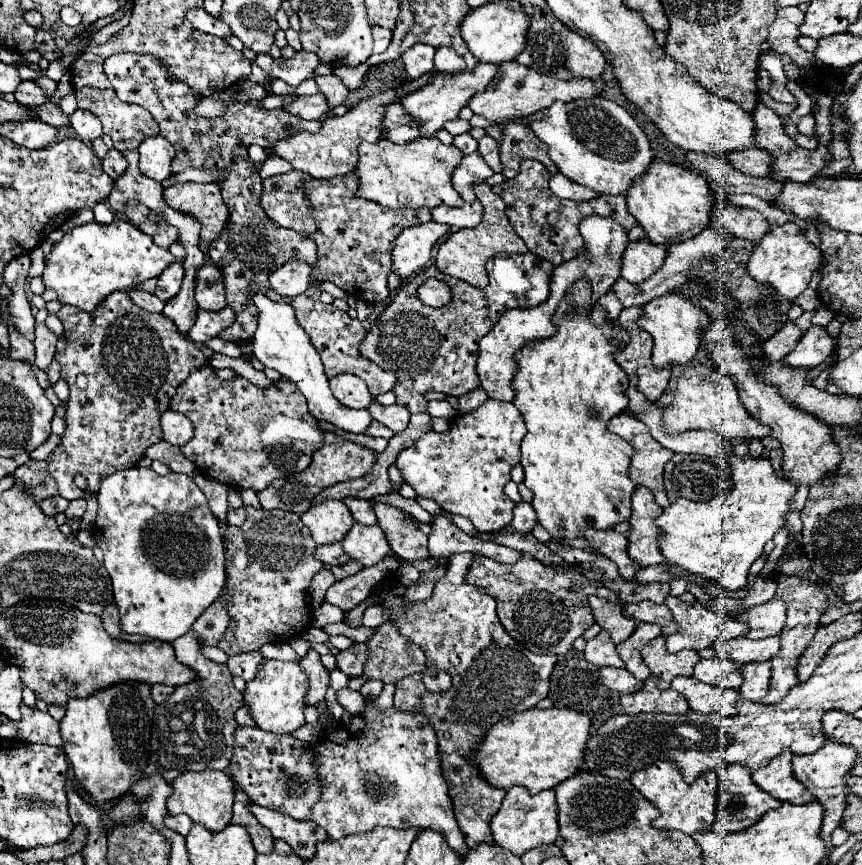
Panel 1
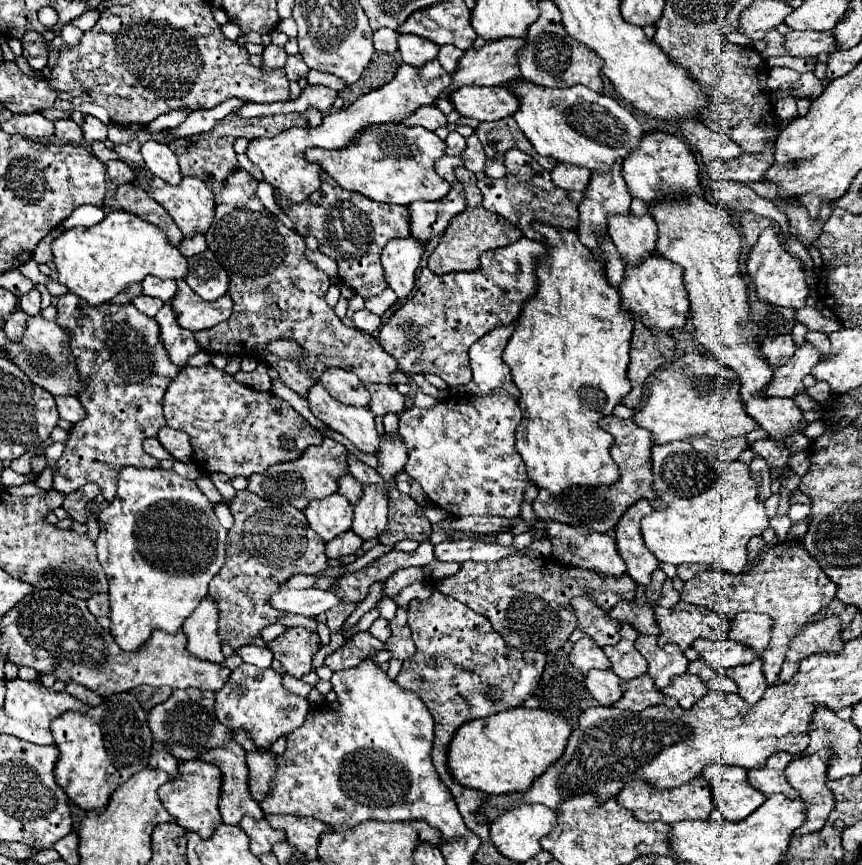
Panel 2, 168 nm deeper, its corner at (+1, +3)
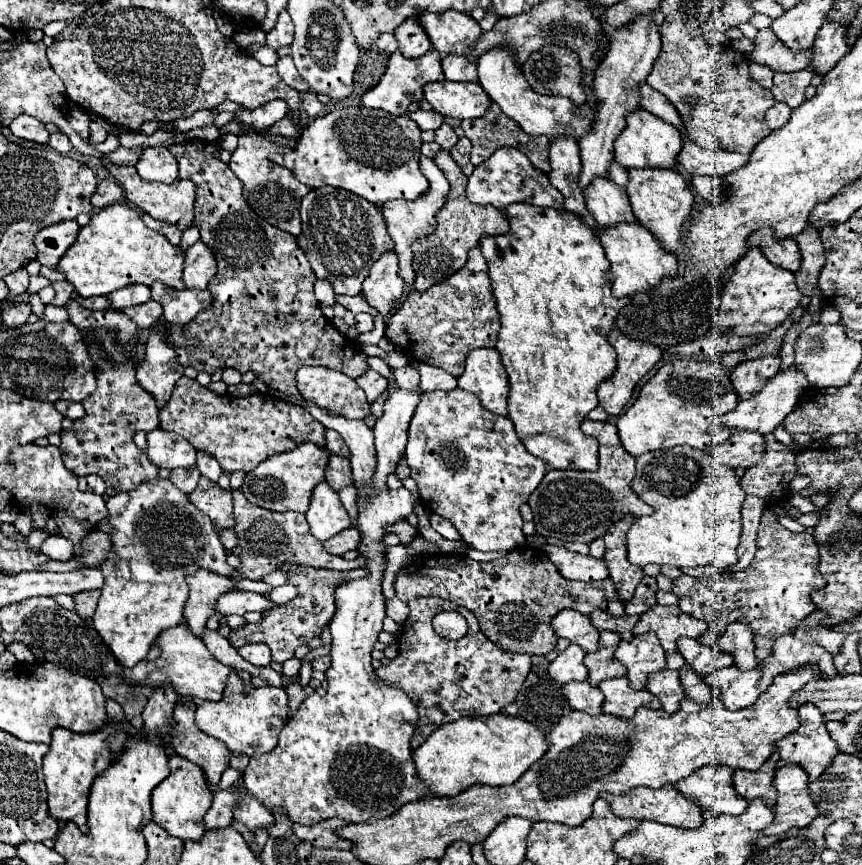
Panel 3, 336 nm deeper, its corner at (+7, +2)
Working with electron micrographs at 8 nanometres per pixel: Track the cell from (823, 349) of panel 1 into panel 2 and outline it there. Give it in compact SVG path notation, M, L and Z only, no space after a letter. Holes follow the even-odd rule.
M805 342L801 348L797 348L797 352L787 364L775 368L773 372L775 380L767 384L767 396L795 398L797 394L801 394L805 390L803 378L811 372L811 368L819 362L819 358L821 352L813 344Z

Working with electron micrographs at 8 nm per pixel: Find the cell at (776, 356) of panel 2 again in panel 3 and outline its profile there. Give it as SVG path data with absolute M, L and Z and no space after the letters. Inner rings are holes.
M779 355L749 359L749 361L743 361L741 365L733 367L731 381L733 381L733 389L739 395L739 399L745 399L745 397L751 397L753 393L757 393L757 389L769 377L773 377L779 371L779 367L781 367Z

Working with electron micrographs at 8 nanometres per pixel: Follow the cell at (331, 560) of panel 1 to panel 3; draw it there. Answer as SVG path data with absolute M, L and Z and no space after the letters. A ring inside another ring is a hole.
M349 527L349 529L337 533L335 537L331 537L329 541L325 541L323 547L331 555L343 555L343 553L347 553L351 549L357 549L359 543L361 543L361 533L357 529L353 529L353 527Z

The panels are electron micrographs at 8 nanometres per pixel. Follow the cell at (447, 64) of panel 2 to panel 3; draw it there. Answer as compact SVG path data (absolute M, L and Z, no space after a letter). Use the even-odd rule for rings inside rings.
M447 55L441 59L445 79L449 81L477 81L475 65L469 63L467 57L461 55Z

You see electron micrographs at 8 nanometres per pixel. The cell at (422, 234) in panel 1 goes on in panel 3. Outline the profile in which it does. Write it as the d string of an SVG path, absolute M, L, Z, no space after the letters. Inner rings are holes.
M395 251L383 253L371 267L369 277L363 283L363 295L371 307L383 313L387 323L389 311L393 311L403 297L405 283L399 277L399 259Z

